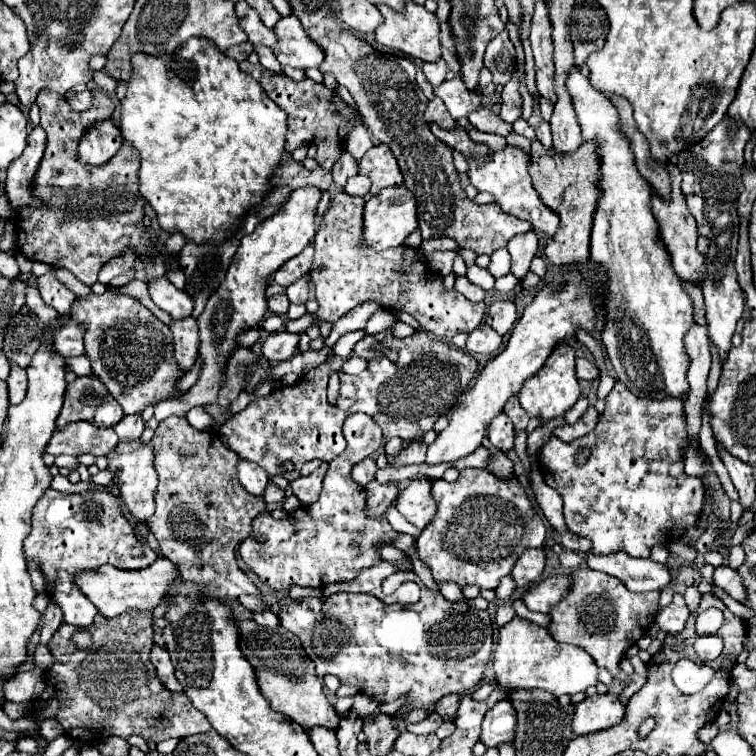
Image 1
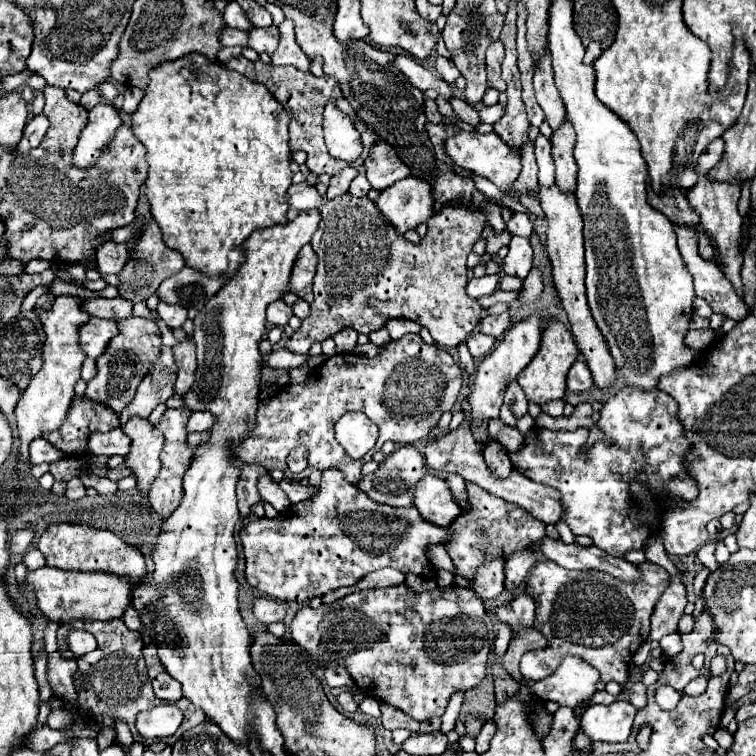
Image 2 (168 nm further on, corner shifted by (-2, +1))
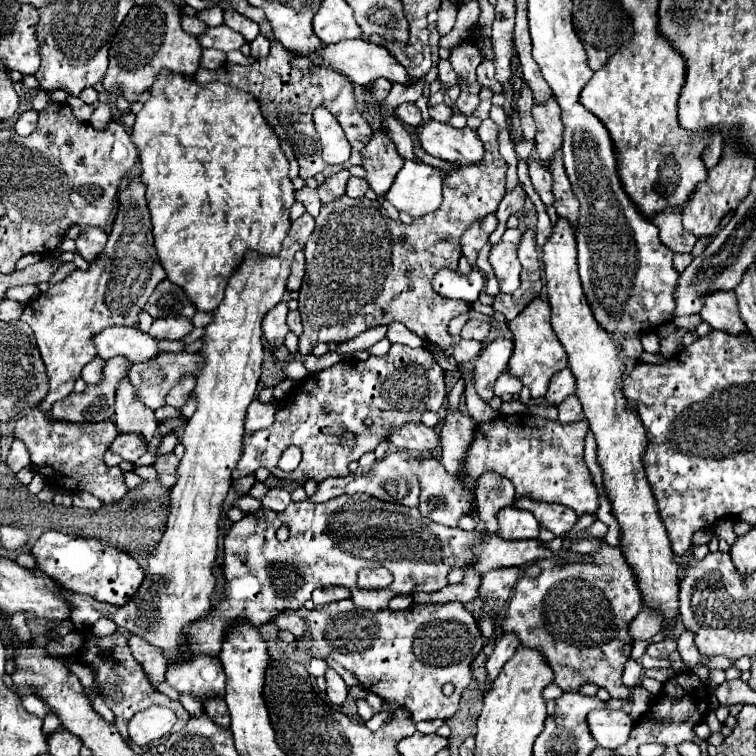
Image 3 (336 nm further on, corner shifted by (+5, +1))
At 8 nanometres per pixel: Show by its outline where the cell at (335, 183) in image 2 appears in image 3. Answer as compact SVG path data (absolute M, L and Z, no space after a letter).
M340 170L338 174L330 176L326 180L326 184L318 186L318 196L320 196L322 204L328 204L328 202L338 200L340 196L344 196L346 194L346 182L348 182L348 178L350 178L348 170Z

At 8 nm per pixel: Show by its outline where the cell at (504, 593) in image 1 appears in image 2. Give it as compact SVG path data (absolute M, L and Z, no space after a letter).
M493 560L479 568L479 576L473 578L473 590L483 600L493 600L505 590L505 572L503 572L503 560Z

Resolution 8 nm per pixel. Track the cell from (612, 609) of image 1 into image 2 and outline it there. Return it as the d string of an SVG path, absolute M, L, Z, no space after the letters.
M551 560L539 562L533 568L531 576L527 578L525 586L537 604L535 628L547 638L549 646L543 650L531 650L521 658L523 678L525 680L543 680L551 672L555 672L555 668L561 664L563 656L579 656L601 672L603 682L615 680L623 686L629 680L627 668L629 668L631 658L635 656L639 646L649 640L649 622L651 622L649 618L655 610L655 604L659 602L661 594L669 586L669 572L665 568L651 564L651 562L641 564L639 568L643 568L643 580L639 584L623 584L623 582L615 580L613 576L607 576L605 572L595 572L595 570L577 572L577 570L561 568L559 564L555 564Z

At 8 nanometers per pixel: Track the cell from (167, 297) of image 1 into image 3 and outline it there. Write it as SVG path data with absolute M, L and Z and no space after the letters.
M164 318L164 320L154 320L150 328L150 336L158 340L182 340L194 330L192 322L180 322L176 318Z

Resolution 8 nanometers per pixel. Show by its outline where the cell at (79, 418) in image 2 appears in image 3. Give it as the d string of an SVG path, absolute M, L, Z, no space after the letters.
M32 408L32 412L26 412L16 422L16 428L14 428L14 438L26 444L32 466L36 466L38 474L50 482L48 486L64 488L70 492L84 490L100 498L104 504L114 504L122 500L128 492L122 470L108 468L102 460L104 450L108 450L108 444L112 444L116 436L118 436L118 430L112 420L104 420L96 424L52 424L52 420L46 420L46 416L38 408Z

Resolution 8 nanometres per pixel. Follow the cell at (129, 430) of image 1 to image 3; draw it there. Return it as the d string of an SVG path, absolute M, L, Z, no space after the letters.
M164 352L160 360L152 360L148 364L138 364L128 370L128 378L136 388L140 400L148 408L164 406L166 394L180 382L184 376L196 376L202 368L200 352Z

